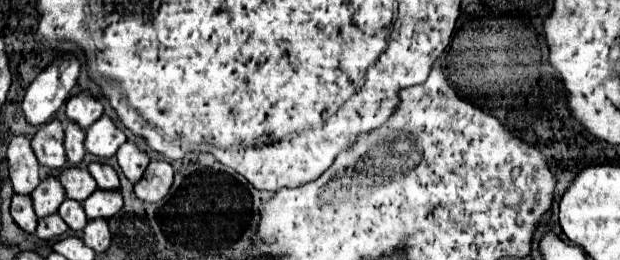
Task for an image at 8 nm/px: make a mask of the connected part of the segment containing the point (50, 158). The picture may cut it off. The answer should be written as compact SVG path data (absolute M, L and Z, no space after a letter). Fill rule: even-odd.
M52 119L40 127L40 131L32 137L32 147L40 165L46 165L50 169L60 169L66 165L64 127L58 119Z

